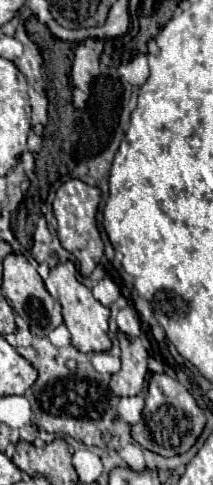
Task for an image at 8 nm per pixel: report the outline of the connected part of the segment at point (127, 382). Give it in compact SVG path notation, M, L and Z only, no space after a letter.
M120 332L120 348L122 348L122 368L112 374L110 388L116 396L136 396L142 392L144 378L148 372L146 360L148 352L142 346L140 338L130 338Z

